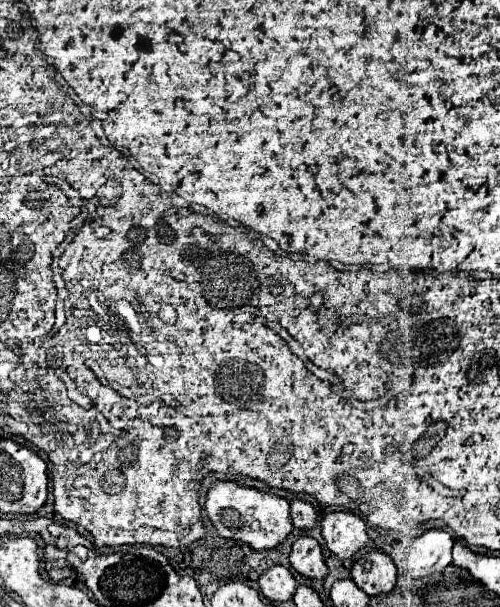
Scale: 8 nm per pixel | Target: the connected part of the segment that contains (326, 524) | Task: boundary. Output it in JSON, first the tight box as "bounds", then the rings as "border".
{"bounds":[321,512,367,558],"border":[[[329,512],[321,520],[327,548],[339,558],[353,558],[367,544],[365,522],[351,512]]]}

